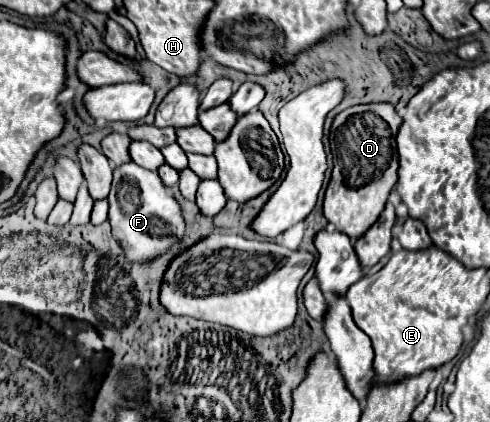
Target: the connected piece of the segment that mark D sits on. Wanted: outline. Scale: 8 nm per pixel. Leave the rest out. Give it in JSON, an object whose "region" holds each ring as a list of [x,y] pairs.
{"region":[[[360,104],[340,112],[330,130],[334,160],[332,180],[324,196],[324,216],[338,232],[344,232],[352,242],[364,236],[384,212],[390,192],[398,184],[398,148],[396,134],[400,128],[400,116],[392,104]]]}

